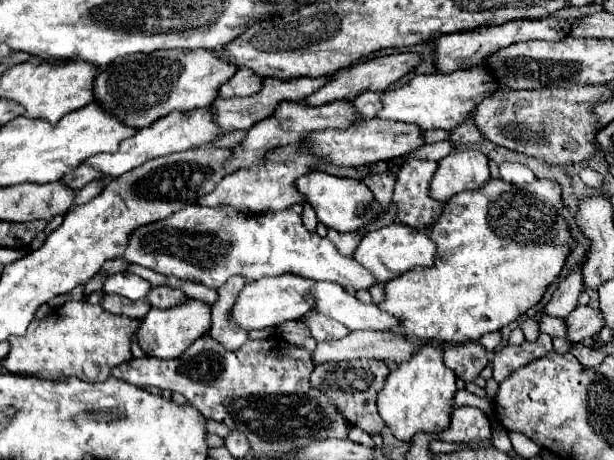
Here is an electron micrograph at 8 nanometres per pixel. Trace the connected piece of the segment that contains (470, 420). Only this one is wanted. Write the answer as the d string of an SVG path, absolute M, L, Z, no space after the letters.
M468 406L456 408L452 412L450 428L438 434L438 440L454 442L454 444L476 444L490 438L492 432L486 414L478 408L468 408Z

